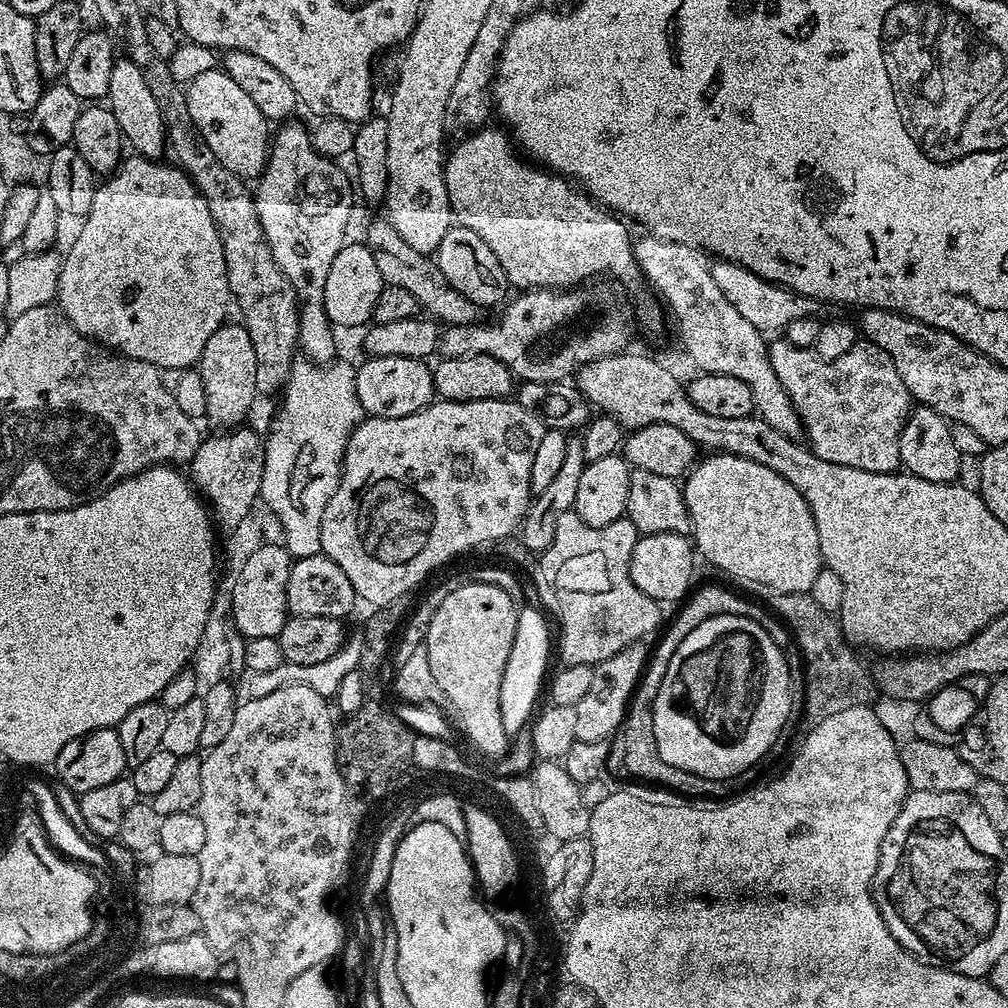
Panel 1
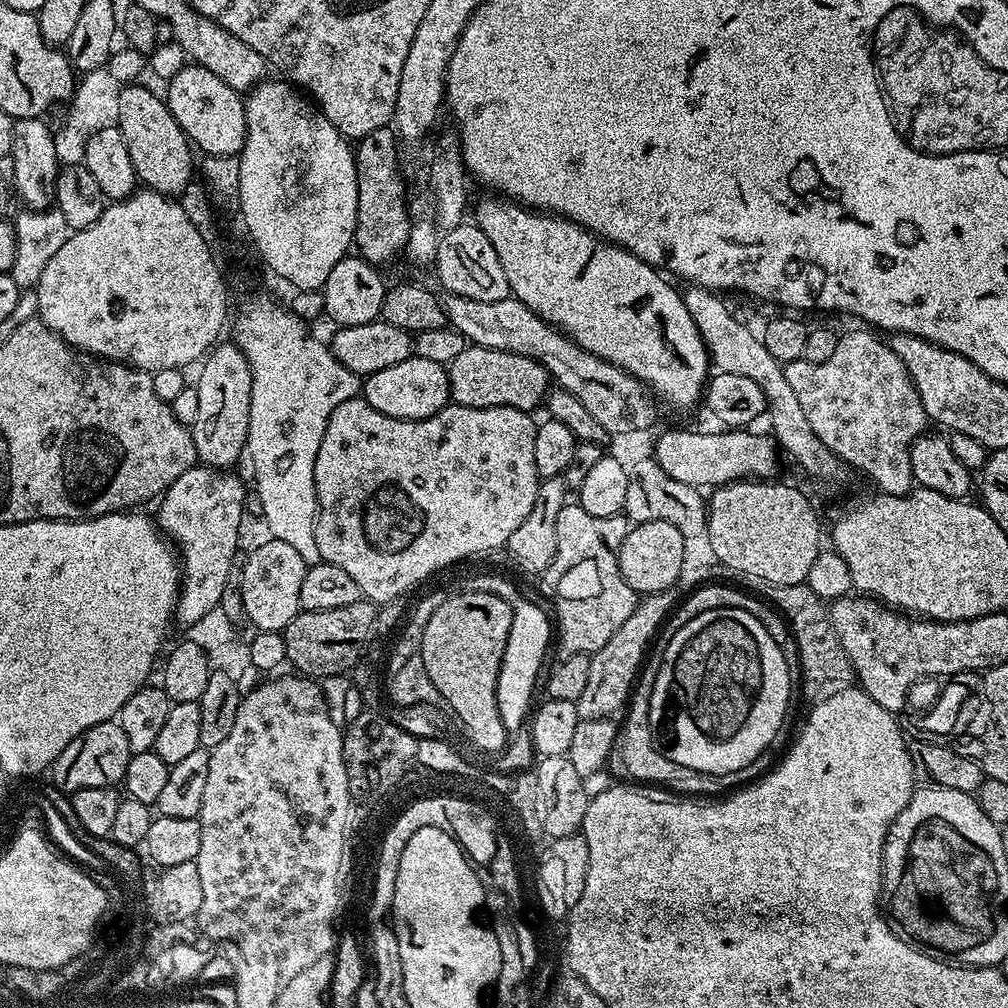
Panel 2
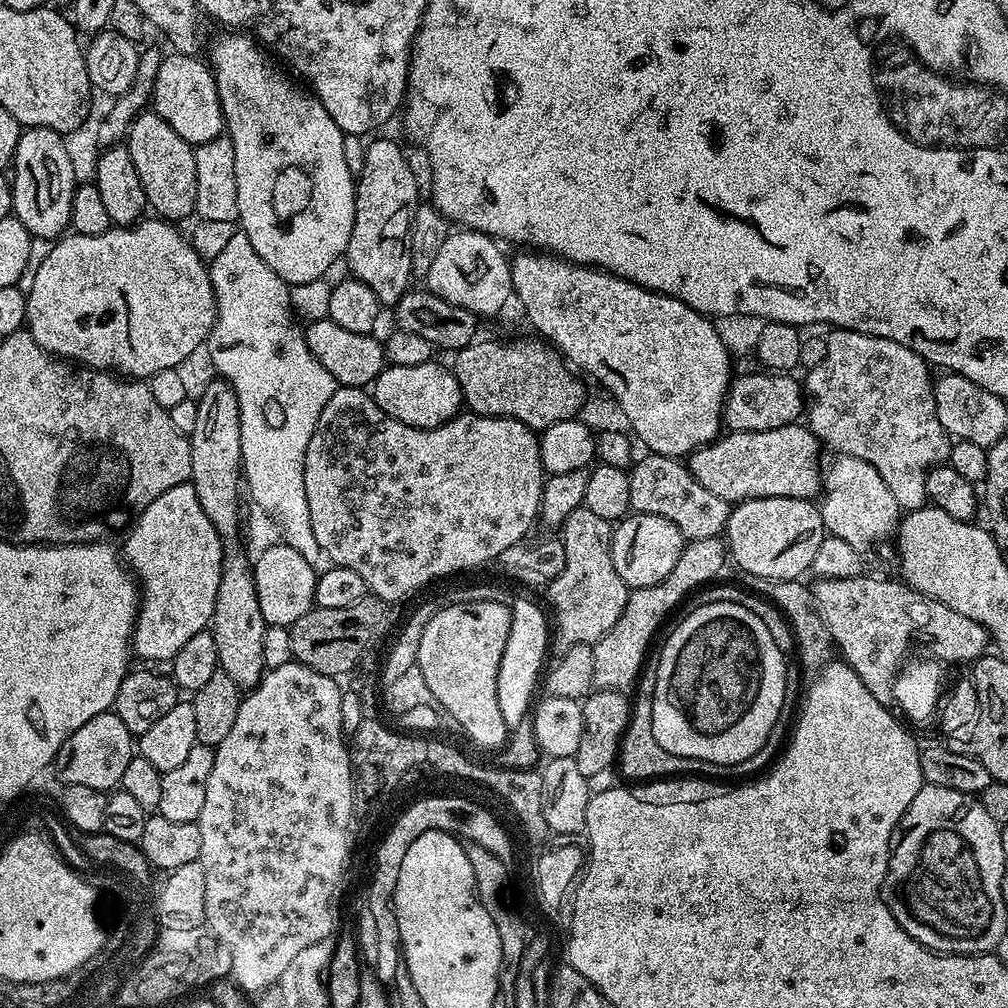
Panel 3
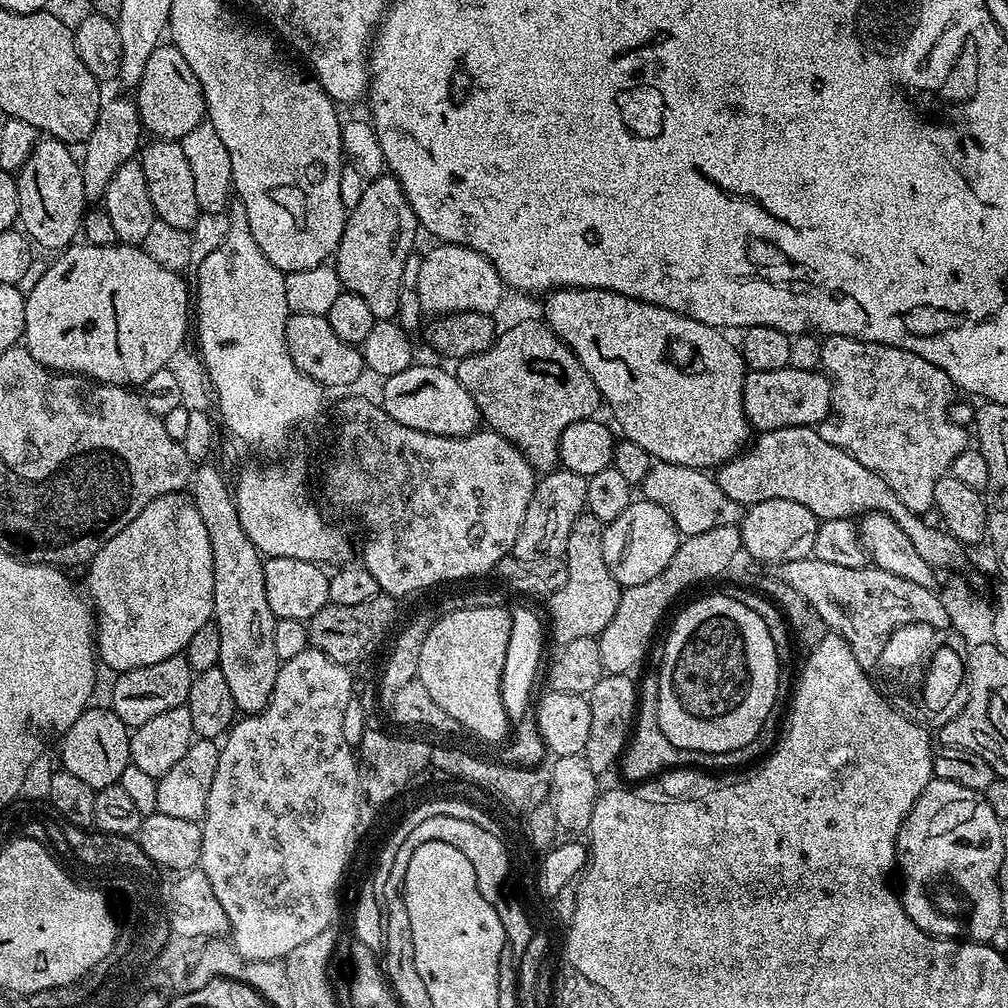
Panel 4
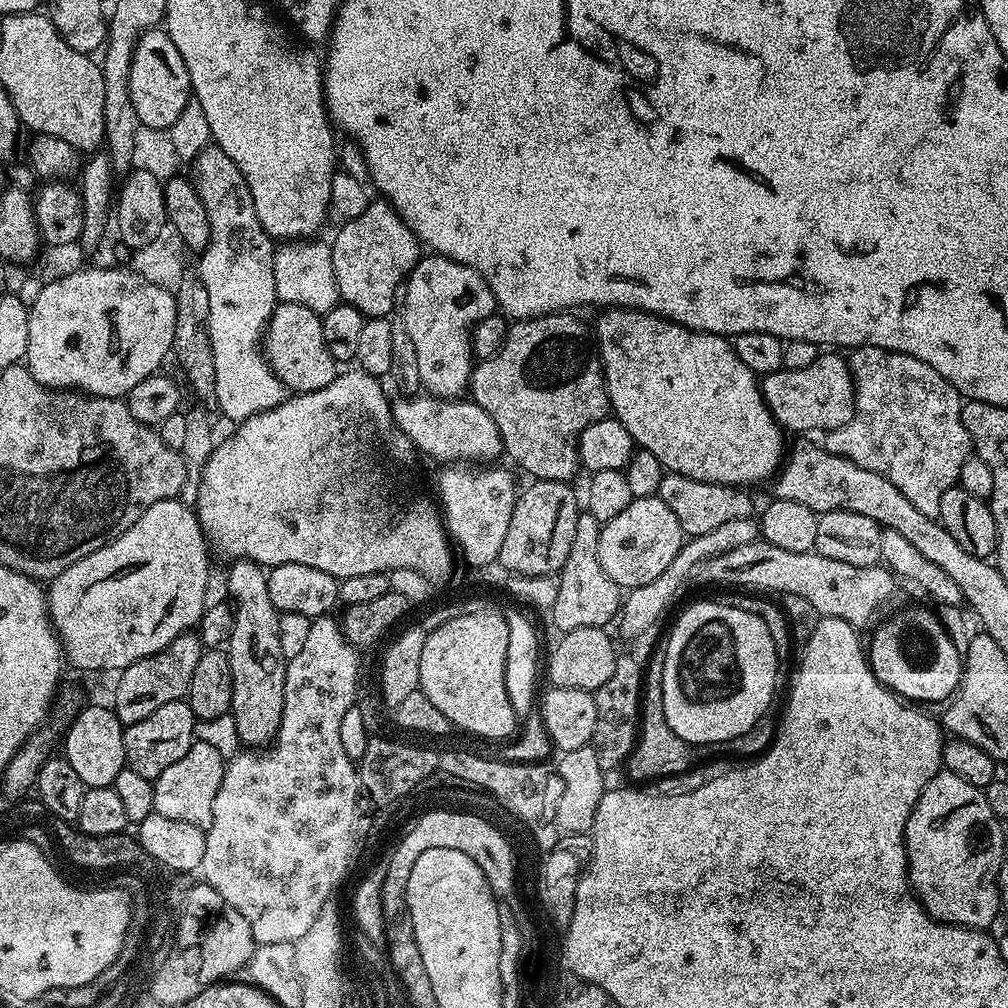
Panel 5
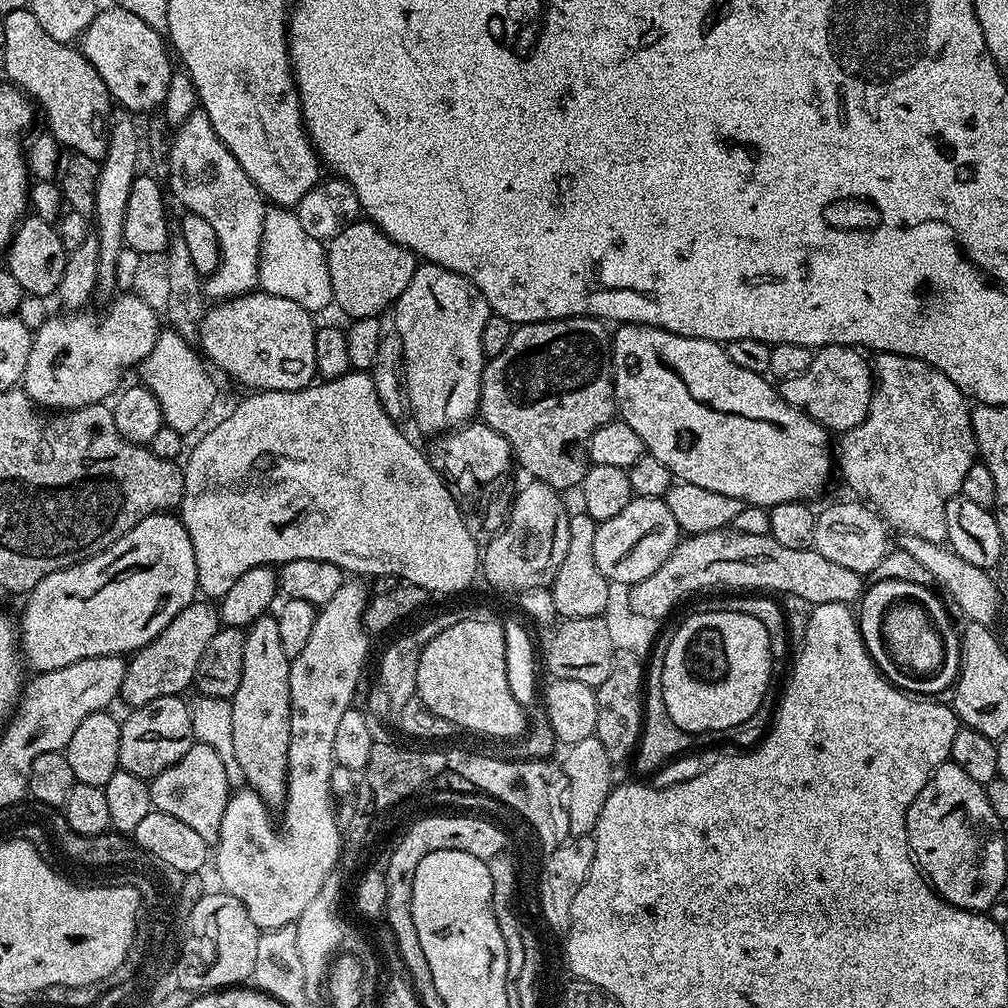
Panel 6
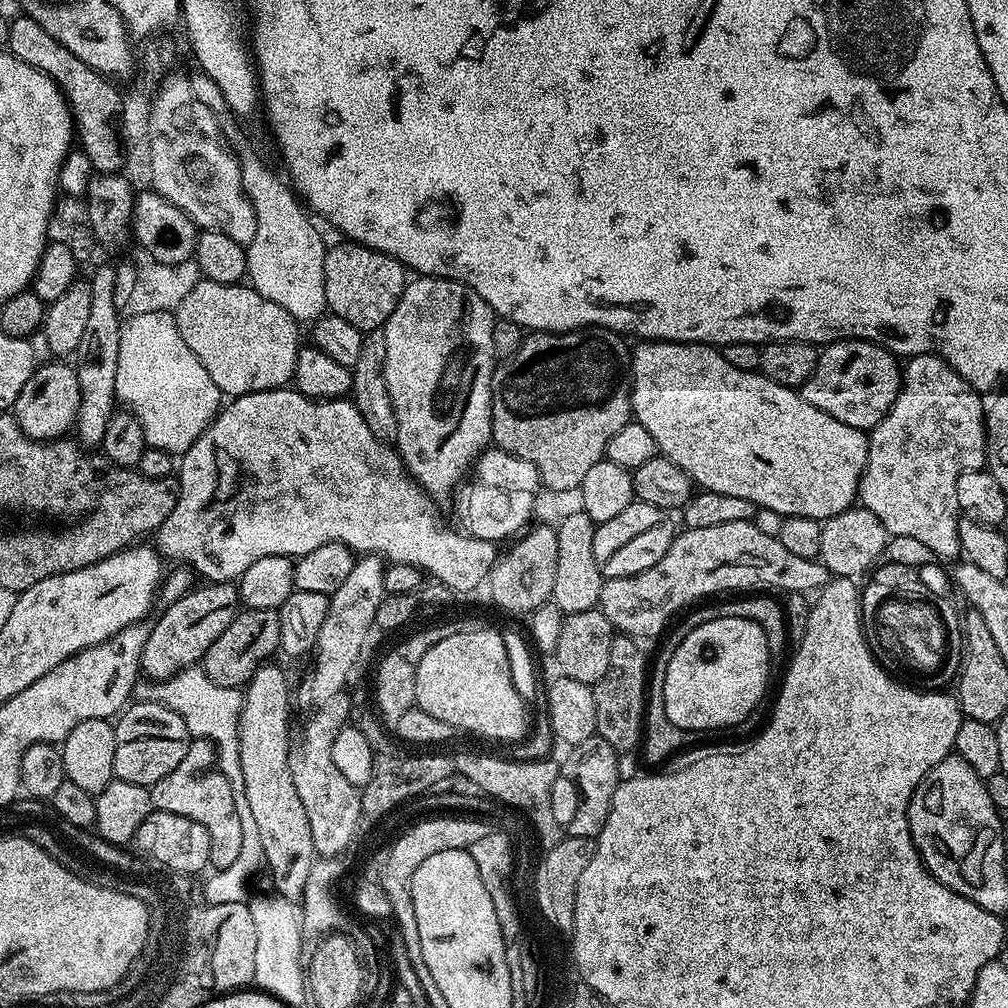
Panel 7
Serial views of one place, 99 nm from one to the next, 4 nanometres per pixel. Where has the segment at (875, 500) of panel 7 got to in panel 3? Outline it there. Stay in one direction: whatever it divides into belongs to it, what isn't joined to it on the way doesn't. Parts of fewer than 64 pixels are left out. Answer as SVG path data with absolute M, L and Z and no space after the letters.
M845 328L829 333L826 336L826 358L822 358L818 366L807 369L805 376L808 377L802 380L802 387L810 401L806 412L807 427L812 429L821 445L828 447L829 444L833 453L853 455L870 462L870 466L878 470L882 482L886 482L890 494L894 494L901 509L925 507L929 503L926 494L928 472L947 461L948 451L954 443L942 422L938 422L932 389L934 376L928 373L928 361L890 338L851 332Z

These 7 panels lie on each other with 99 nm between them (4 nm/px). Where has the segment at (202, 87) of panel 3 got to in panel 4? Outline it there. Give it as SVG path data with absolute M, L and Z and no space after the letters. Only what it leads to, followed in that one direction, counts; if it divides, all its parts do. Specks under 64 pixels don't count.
M171 42L161 43L159 48L150 54L146 62L146 74L140 80L139 88L135 89L134 99L137 108L140 110L140 123L145 133L153 132L151 135L158 140L181 141L183 136L190 130L206 120L206 109L204 106L204 95L200 93L200 83L198 78L194 78L194 70L190 70L186 58Z

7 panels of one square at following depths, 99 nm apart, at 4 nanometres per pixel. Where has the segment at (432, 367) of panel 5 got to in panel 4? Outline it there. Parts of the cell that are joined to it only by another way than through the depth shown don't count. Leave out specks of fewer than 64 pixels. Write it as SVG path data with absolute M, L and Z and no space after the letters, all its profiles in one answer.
M440 242L435 246L423 253L422 270L418 270L418 302L425 314L439 318L455 312L495 313L506 293L506 285L492 263L473 248L461 244Z

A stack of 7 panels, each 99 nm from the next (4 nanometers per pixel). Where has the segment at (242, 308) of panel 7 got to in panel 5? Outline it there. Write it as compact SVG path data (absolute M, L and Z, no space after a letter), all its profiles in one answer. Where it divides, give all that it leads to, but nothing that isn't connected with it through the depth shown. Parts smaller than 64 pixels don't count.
M277 303L268 319L262 351L285 389L296 394L322 390L322 386L330 386L338 375L338 361L330 354L326 338L322 338L322 319L314 310L306 310L306 306Z

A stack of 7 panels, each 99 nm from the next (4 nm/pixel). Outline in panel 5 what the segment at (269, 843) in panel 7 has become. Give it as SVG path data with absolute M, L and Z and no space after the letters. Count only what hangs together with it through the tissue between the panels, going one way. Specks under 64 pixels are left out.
M232 560L228 568L228 592L232 609L232 629L226 651L230 658L232 711L241 745L260 750L271 744L282 722L288 669L278 642L280 611L270 602L268 577L252 560Z

